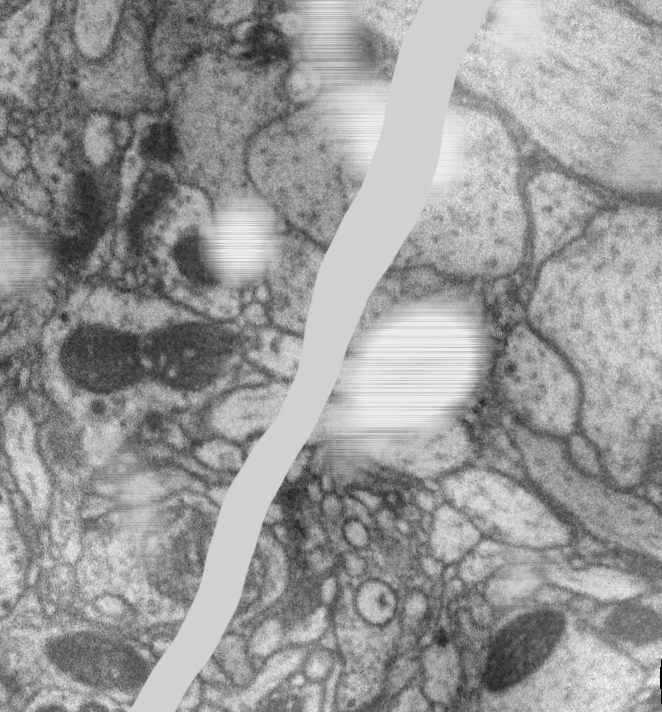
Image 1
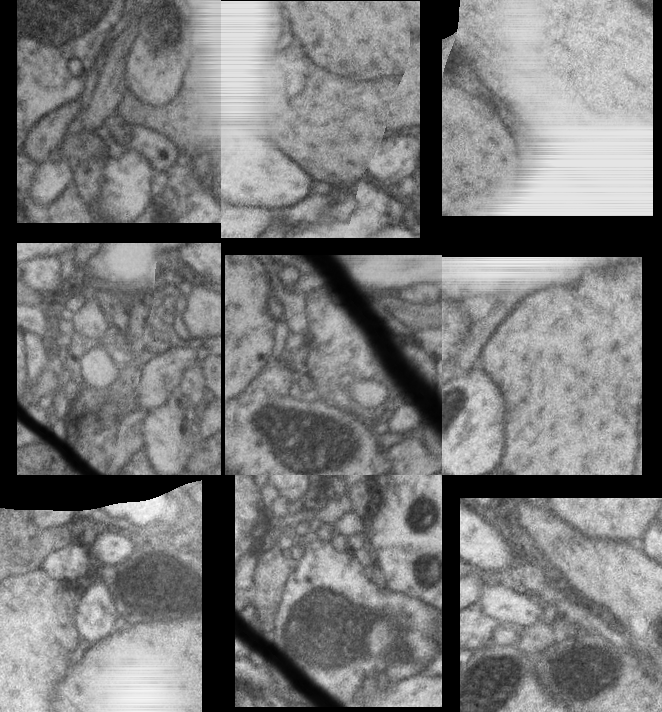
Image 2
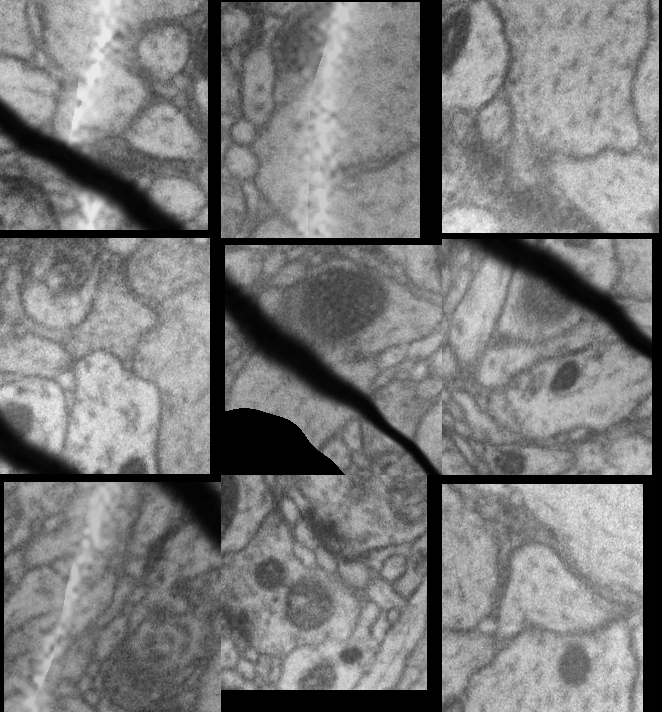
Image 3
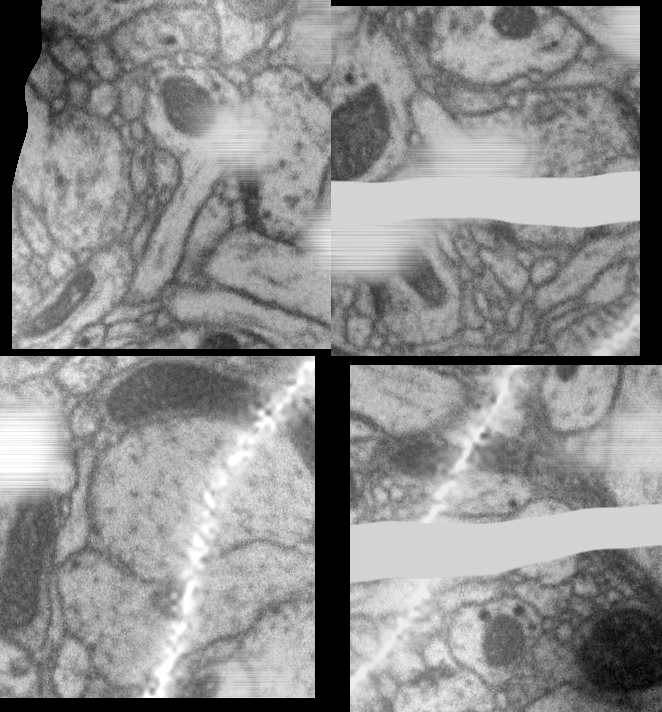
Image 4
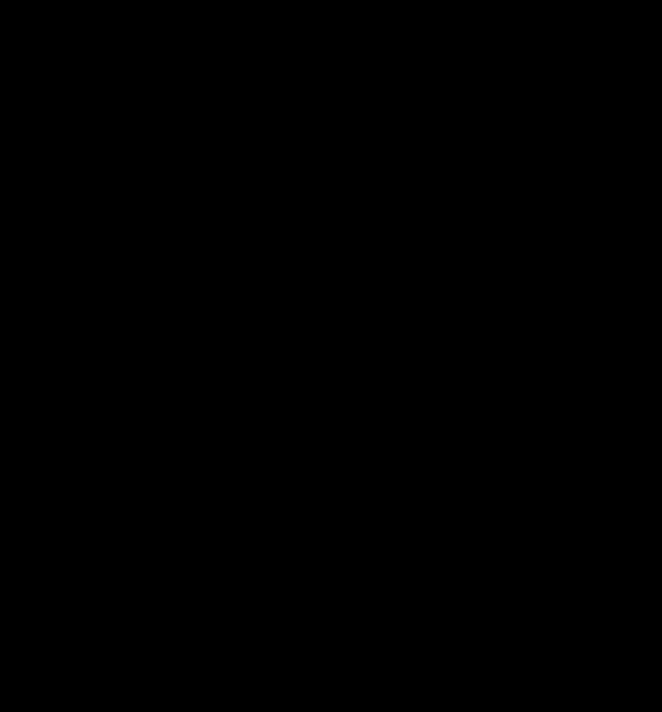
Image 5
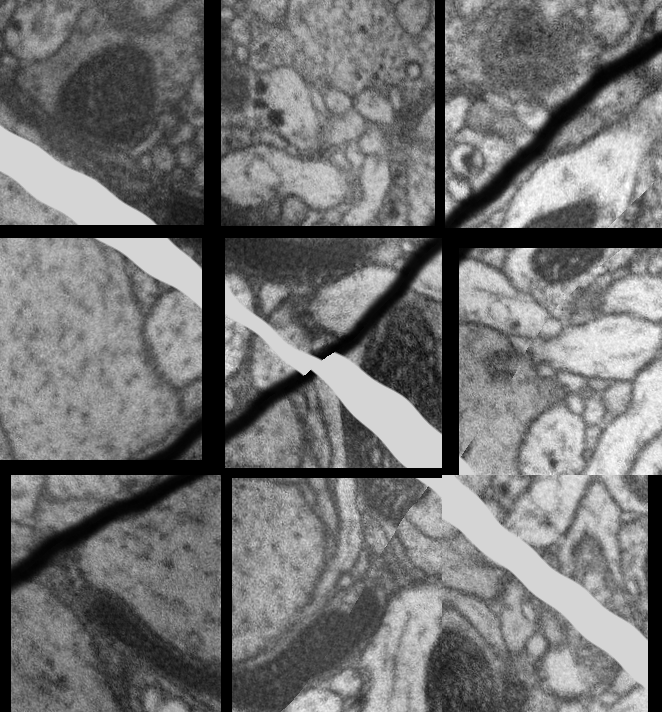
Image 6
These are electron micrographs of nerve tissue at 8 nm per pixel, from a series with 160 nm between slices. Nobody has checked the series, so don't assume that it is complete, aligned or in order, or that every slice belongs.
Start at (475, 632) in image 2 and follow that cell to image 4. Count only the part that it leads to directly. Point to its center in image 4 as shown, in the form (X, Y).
(551, 602)

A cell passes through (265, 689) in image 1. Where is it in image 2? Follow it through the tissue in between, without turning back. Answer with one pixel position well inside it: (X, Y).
(411, 461)

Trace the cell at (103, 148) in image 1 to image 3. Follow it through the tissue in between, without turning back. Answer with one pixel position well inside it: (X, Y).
(25, 420)

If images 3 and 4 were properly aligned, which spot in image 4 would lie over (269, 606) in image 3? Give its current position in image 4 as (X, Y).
(415, 290)

